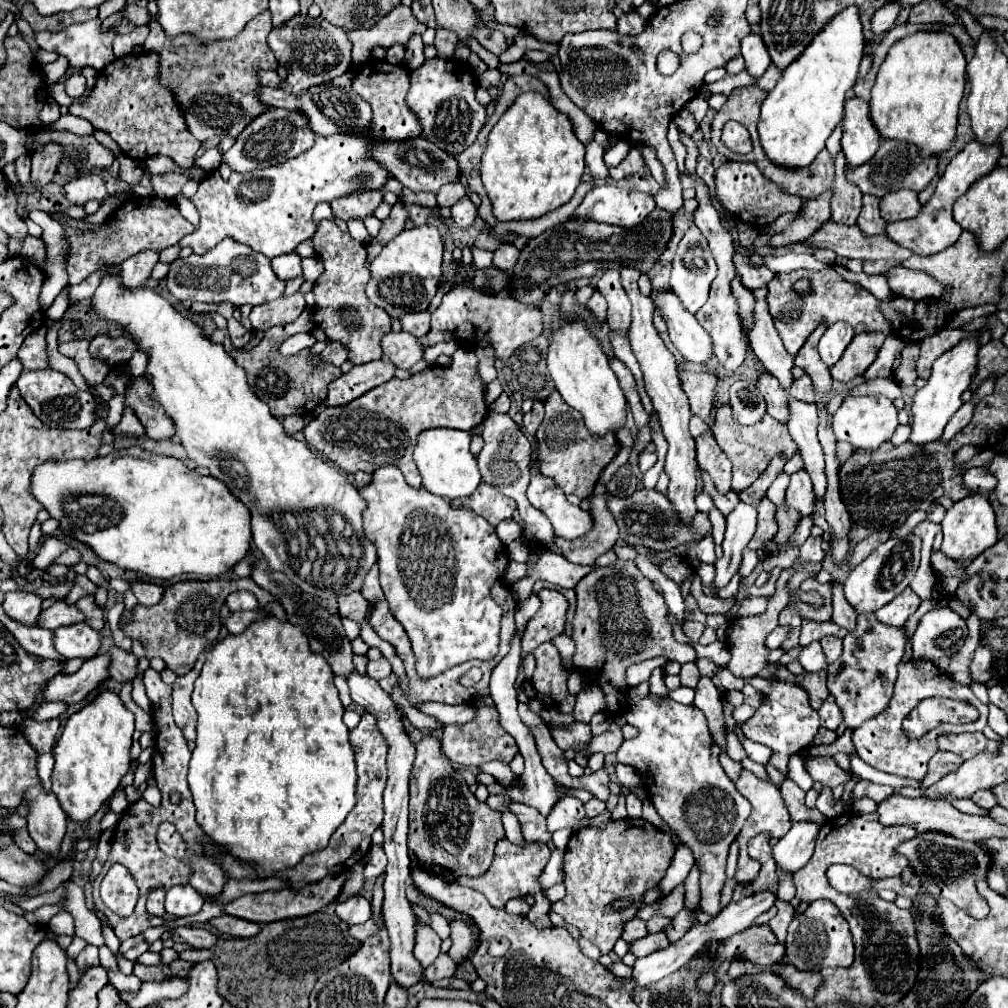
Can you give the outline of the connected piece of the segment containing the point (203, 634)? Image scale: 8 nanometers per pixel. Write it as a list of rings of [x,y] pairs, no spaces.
[[[250,577],[232,579],[232,581],[226,579],[178,581],[164,591],[164,597],[158,605],[152,607],[136,605],[122,623],[122,631],[126,633],[126,637],[138,639],[142,643],[148,659],[162,657],[168,669],[172,669],[178,675],[184,675],[194,667],[198,655],[206,647],[210,647],[218,637],[222,627],[220,607],[230,595],[230,591],[240,591],[240,589],[252,591],[260,607],[266,607],[268,603],[276,603],[276,599],[272,599],[272,595],[268,595],[268,591],[264,591],[262,587],[256,587],[256,583]]]

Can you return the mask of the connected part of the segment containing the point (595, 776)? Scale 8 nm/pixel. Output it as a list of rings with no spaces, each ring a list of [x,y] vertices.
[[[604,769],[596,771],[596,773],[590,773],[590,775],[582,775],[582,777],[572,777],[568,787],[574,787],[574,789],[588,789],[594,793],[594,797],[606,801],[608,799],[608,783],[610,783],[610,777]]]

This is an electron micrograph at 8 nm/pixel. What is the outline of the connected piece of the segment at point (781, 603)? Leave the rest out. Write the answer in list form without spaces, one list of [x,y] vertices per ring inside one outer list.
[[[800,563],[798,567],[782,569],[782,573],[778,575],[778,581],[776,581],[776,591],[774,591],[774,595],[766,597],[766,599],[768,599],[768,605],[766,605],[766,611],[764,611],[764,613],[746,615],[746,617],[734,617],[734,619],[732,619],[732,623],[730,623],[732,631],[730,631],[728,639],[726,639],[726,647],[728,647],[728,651],[730,651],[730,661],[728,661],[726,669],[728,669],[732,675],[736,675],[736,677],[740,677],[740,679],[752,679],[752,677],[756,677],[756,675],[762,673],[762,669],[768,665],[768,655],[770,655],[770,649],[764,645],[764,641],[766,641],[768,633],[776,629],[776,625],[778,625],[778,613],[780,613],[792,599],[800,599],[800,601],[806,599],[804,593],[800,593],[800,591],[790,591],[790,589],[788,589],[790,577],[792,577],[794,573],[816,573],[816,571],[820,571],[820,569],[822,569],[820,563]]]

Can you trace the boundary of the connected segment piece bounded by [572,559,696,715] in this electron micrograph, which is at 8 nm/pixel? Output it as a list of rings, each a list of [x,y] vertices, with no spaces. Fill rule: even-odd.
[[[618,559],[614,565],[592,569],[576,585],[576,615],[574,633],[576,643],[574,665],[598,671],[598,683],[604,689],[608,711],[622,713],[626,709],[624,671],[638,661],[652,657],[668,657],[678,663],[688,663],[696,659],[696,651],[690,645],[676,643],[672,637],[672,625],[668,621],[668,609],[662,595],[654,589],[652,581],[646,579],[634,561]]]

